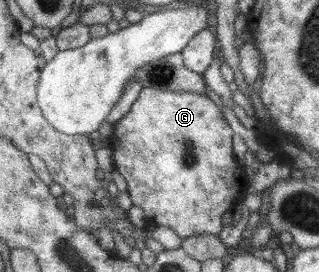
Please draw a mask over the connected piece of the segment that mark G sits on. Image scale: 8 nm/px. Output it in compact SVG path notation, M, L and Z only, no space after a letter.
M143 87L129 113L113 127L109 146L113 153L114 170L125 178L132 203L142 208L145 216L159 228L167 226L181 238L218 235L223 228L221 216L240 203L248 192L250 172L233 154L233 129L207 94Z

